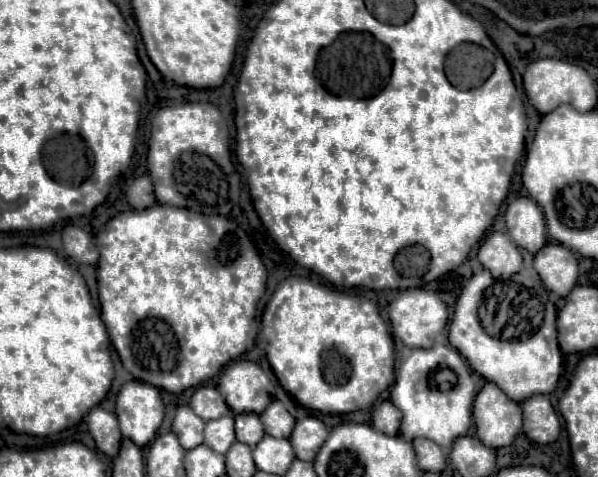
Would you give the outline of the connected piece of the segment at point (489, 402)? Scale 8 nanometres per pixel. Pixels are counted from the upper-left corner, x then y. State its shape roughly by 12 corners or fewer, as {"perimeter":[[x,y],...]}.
{"perimeter":[[488,382],[474,400],[478,438],[492,450],[510,446],[522,408]]}

